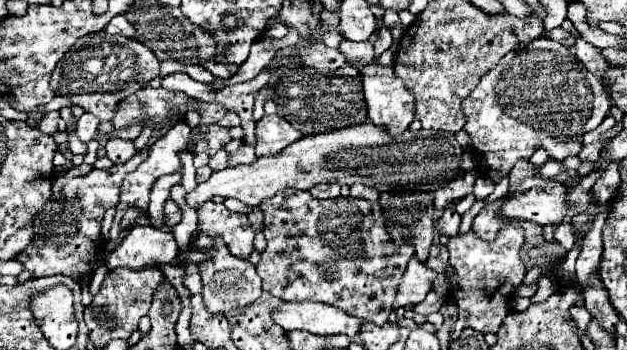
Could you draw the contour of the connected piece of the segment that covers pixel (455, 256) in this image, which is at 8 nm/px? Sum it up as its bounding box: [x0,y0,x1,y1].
[449,226,525,334]

